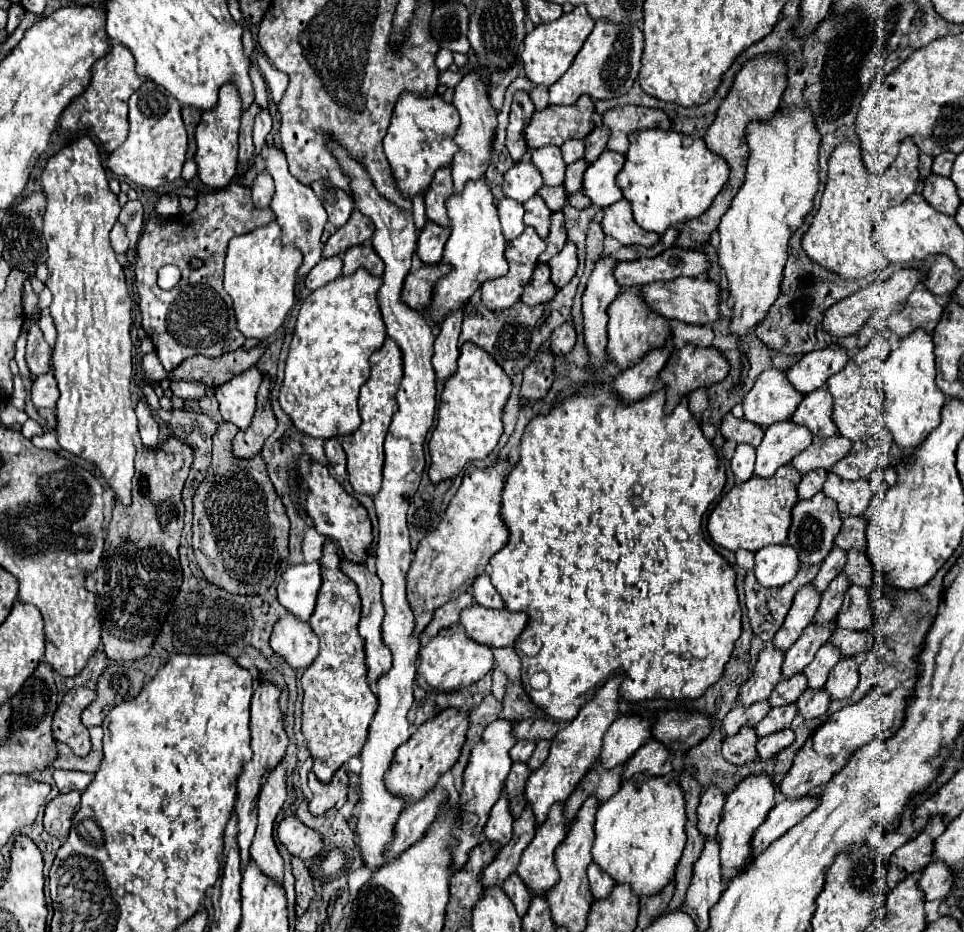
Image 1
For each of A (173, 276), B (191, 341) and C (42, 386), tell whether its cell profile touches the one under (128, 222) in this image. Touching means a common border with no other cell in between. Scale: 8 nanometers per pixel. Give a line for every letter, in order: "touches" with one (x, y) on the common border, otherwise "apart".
A: apart
B: touches (139, 236)
C: apart

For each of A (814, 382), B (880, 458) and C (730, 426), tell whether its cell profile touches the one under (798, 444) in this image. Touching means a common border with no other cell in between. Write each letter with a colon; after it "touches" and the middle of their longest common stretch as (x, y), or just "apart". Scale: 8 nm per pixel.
A: apart
B: apart
C: touches (761, 438)

